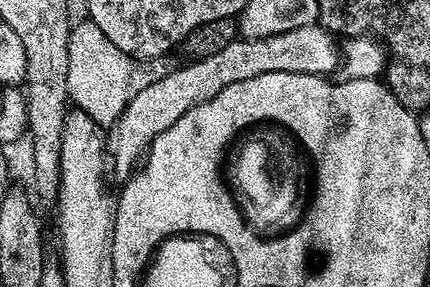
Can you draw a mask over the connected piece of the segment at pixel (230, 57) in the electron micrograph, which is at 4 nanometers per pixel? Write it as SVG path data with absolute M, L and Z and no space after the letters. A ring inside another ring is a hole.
M319 24L294 28L290 32L278 32L274 36L266 36L265 38L237 37L235 42L226 44L226 48L214 52L214 56L188 60L185 66L180 66L177 70L162 75L161 78L160 75L153 77L152 82L146 84L146 88L142 88L142 92L138 92L138 96L134 96L134 100L130 100L130 104L126 104L122 116L118 116L116 123L107 127L106 154L110 159L111 169L112 166L116 169L120 180L127 179L137 169L142 155L151 146L154 139L162 136L162 132L166 132L166 128L173 126L179 118L186 116L186 112L190 112L190 108L218 96L218 92L222 92L222 88L230 88L230 84L242 84L242 80L254 80L254 76L262 76L266 72L332 76L339 71L341 61L342 50L337 39Z

